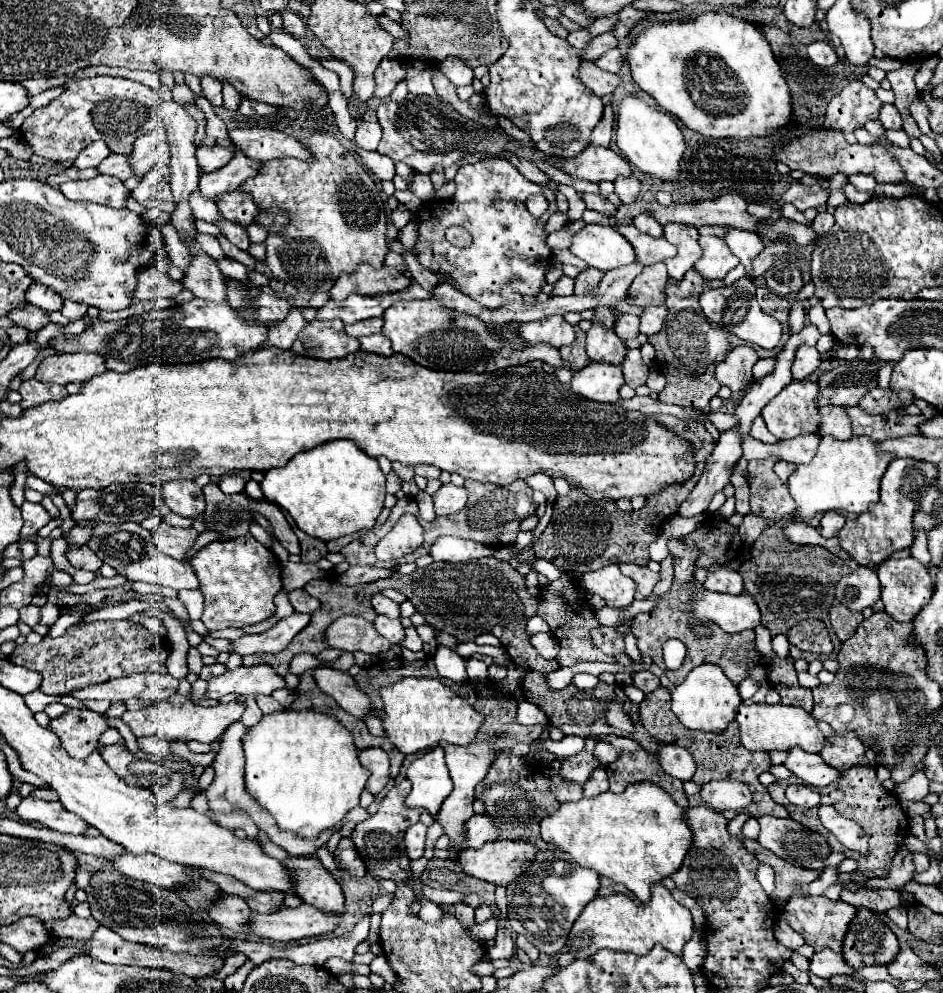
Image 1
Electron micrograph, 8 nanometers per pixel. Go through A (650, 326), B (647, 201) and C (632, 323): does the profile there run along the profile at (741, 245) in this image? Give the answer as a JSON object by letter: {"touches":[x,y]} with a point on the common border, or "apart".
{"A":"apart","B":{"touches":[742,229]},"C":"apart"}

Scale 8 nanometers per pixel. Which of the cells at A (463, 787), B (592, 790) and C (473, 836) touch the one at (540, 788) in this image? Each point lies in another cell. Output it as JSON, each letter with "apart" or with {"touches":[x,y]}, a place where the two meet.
{"A":{"touches":[484,776]},"B":"apart","C":{"touches":[494,823]}}

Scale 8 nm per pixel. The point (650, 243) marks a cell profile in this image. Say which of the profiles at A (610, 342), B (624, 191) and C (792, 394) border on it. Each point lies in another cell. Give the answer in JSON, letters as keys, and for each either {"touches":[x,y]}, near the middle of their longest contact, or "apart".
{"A":"apart","B":"apart","C":"apart"}

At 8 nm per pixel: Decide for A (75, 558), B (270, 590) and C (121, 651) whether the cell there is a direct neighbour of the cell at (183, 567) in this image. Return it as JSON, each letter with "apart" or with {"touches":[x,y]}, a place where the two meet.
{"A":{"touches":[95,553]},"B":{"touches":[195,573]},"C":"apart"}

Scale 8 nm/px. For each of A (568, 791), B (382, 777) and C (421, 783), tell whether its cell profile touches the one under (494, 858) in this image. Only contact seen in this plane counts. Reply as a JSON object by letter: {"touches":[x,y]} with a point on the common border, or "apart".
{"A":"apart","B":"apart","C":"apart"}

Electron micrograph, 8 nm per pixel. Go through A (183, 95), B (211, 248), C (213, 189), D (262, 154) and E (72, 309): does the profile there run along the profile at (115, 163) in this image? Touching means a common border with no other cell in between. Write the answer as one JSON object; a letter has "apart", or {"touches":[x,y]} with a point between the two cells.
{"A":"apart","B":"apart","C":"apart","D":"apart","E":"apart"}

